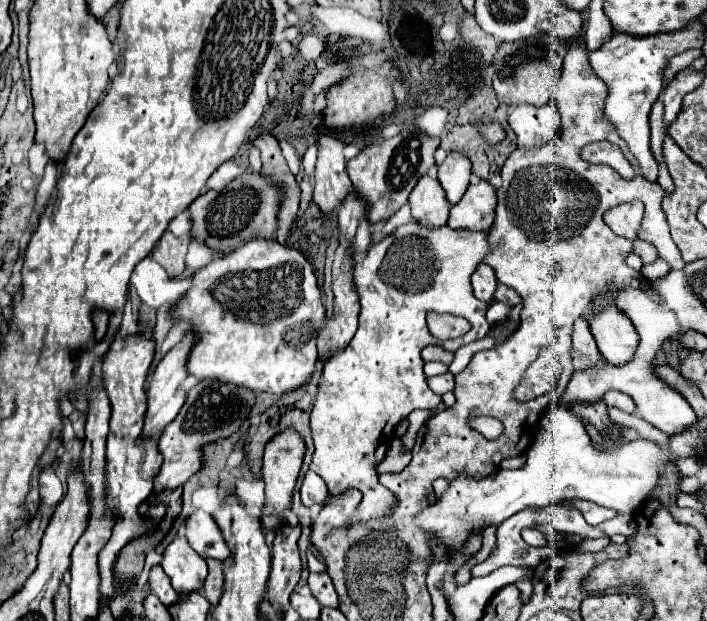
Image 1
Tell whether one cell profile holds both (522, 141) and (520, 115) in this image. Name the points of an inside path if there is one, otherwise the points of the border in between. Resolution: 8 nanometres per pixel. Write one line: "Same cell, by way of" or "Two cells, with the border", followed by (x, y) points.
Same cell, by way of (530, 129)

